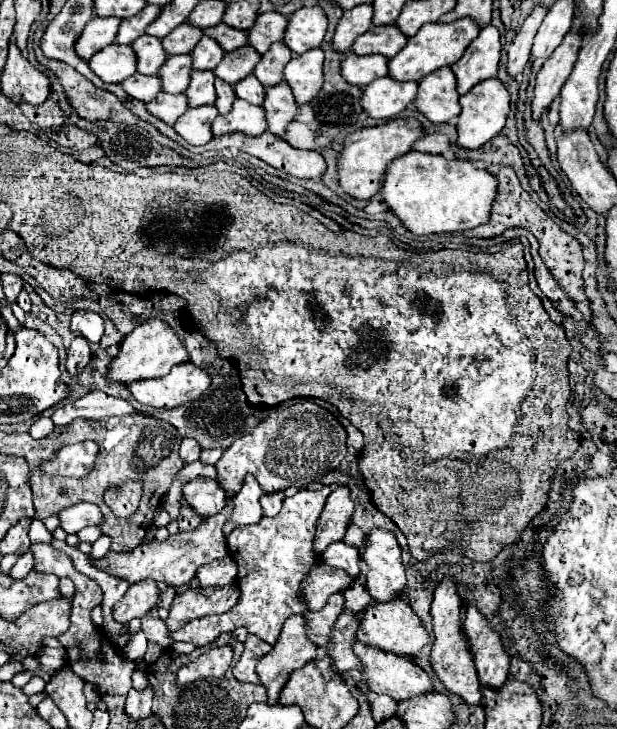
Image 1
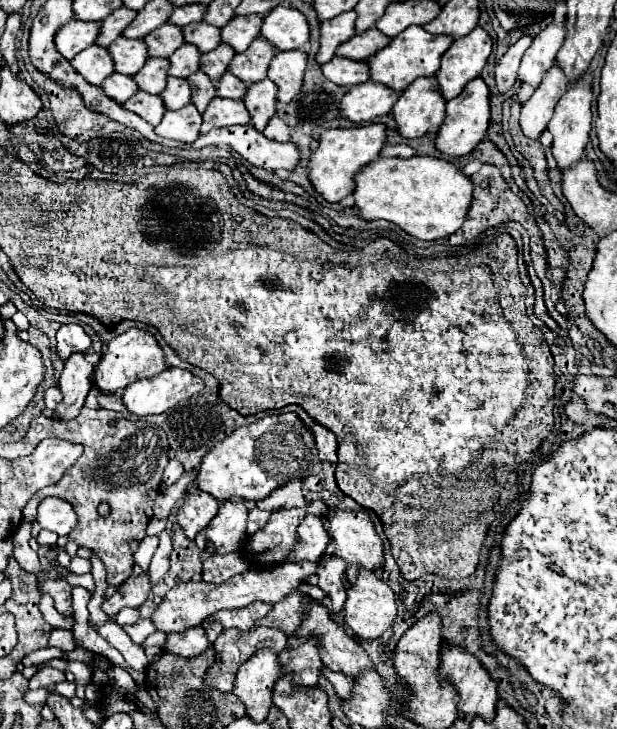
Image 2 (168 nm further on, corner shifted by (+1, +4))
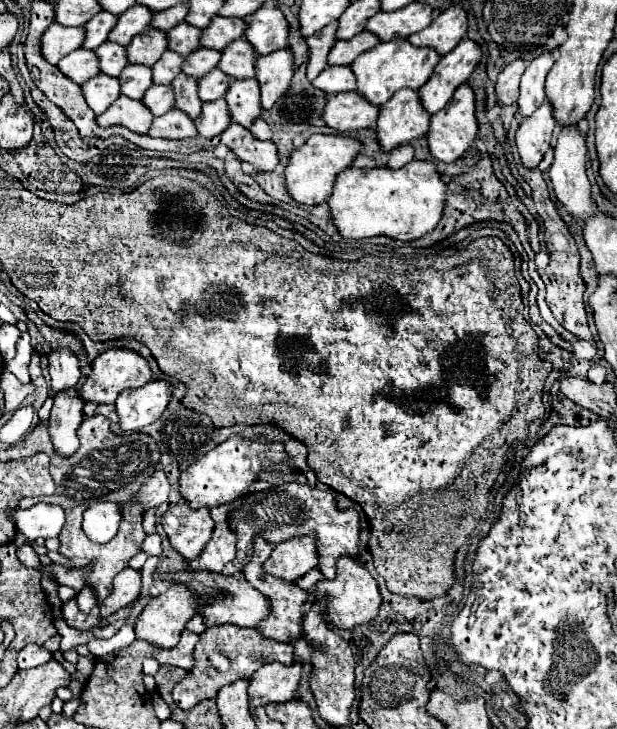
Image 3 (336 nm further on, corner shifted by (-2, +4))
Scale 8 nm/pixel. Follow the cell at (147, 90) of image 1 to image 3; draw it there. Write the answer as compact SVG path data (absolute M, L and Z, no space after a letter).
M97 74L97 78L91 78L81 86L81 90L83 90L85 102L95 114L101 114L105 108L109 108L111 102L115 102L121 94L119 80L105 74Z

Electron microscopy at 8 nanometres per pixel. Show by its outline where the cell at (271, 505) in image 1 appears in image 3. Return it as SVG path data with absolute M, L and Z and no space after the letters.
M257 538L257 540L255 540L253 558L251 558L251 562L249 562L247 566L243 566L241 572L243 572L245 580L249 580L249 584L251 584L253 588L257 588L261 594L265 594L265 598L269 598L269 604L273 606L269 618L265 618L265 622L261 622L261 626L255 626L255 630L261 632L261 636L271 638L271 640L277 640L277 642L291 642L291 638L301 638L301 636L303 636L303 628L301 628L301 624L303 624L301 606L303 606L305 600L307 600L307 592L303 592L303 590L301 590L297 584L293 584L293 582L285 582L285 580L281 580L281 578L275 578L275 576L265 574L263 562L269 558L271 550L273 550L273 548L271 548L265 540Z

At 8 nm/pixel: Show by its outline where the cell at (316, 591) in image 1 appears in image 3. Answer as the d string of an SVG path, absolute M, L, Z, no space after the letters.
M183 584L179 586L171 586L167 592L159 594L157 598L151 598L147 602L147 606L143 608L143 612L139 614L137 622L135 622L135 634L141 640L151 642L157 648L173 648L179 642L181 630L185 628L187 620L195 614L199 614L199 608L203 608L209 602L209 598L197 596L193 594L189 588L185 588Z

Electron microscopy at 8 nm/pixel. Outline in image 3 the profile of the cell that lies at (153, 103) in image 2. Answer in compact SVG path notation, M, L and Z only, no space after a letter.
M119 96L101 116L97 116L97 124L103 128L125 126L135 134L145 134L151 126L151 120L153 114L149 114L149 108L145 108L143 102L125 96Z

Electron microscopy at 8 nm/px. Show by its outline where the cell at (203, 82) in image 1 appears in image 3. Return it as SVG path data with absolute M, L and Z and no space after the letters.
M155 84L143 94L143 104L151 110L153 116L163 116L173 108L173 88Z

